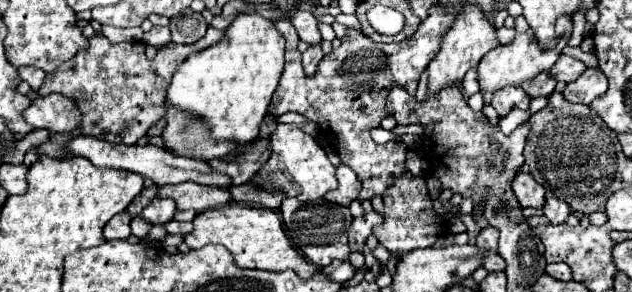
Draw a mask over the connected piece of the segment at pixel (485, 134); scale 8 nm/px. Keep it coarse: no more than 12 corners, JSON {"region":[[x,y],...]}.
{"region":[[392,85],[398,125],[424,125],[440,189],[524,221],[512,181],[528,121],[510,135],[456,85],[416,101]]}

